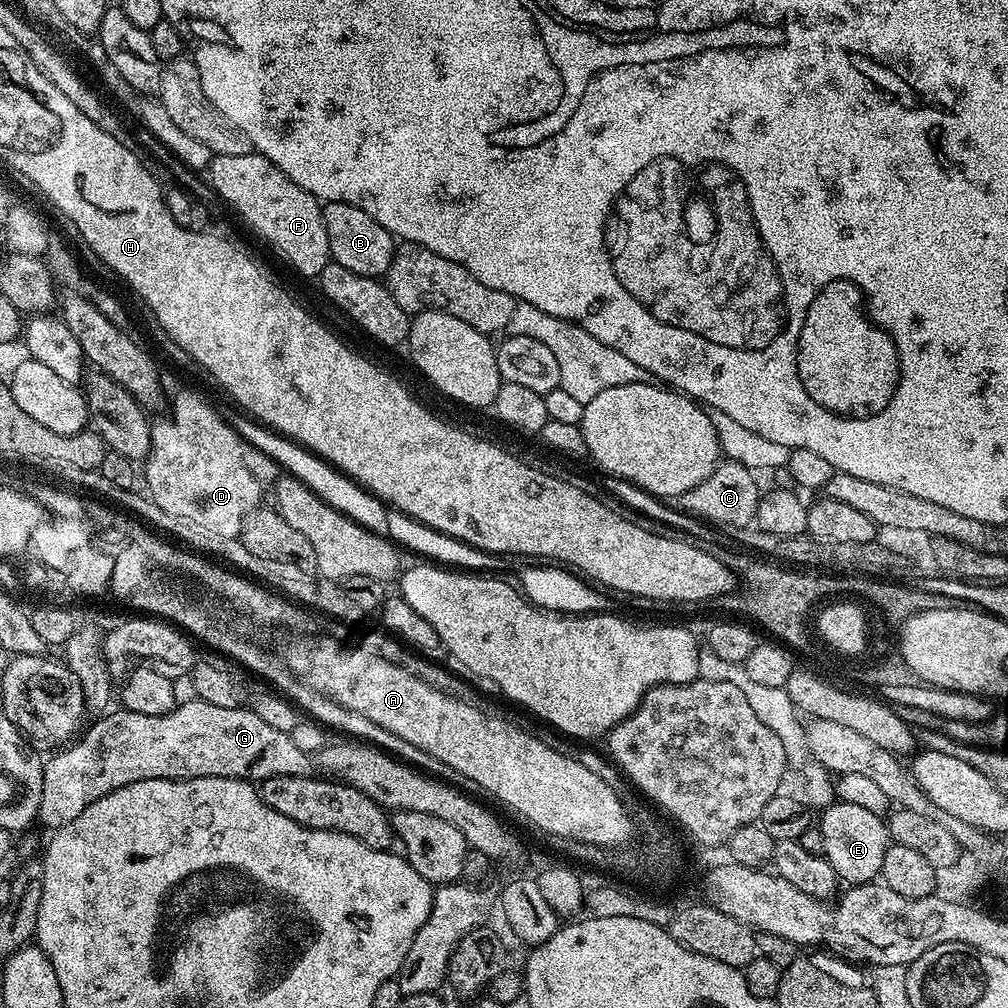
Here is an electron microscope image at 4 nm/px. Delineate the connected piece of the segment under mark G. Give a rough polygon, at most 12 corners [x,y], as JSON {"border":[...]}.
{"border":[[248,706],[112,711],[45,759],[38,820],[130,782],[311,776]]}

